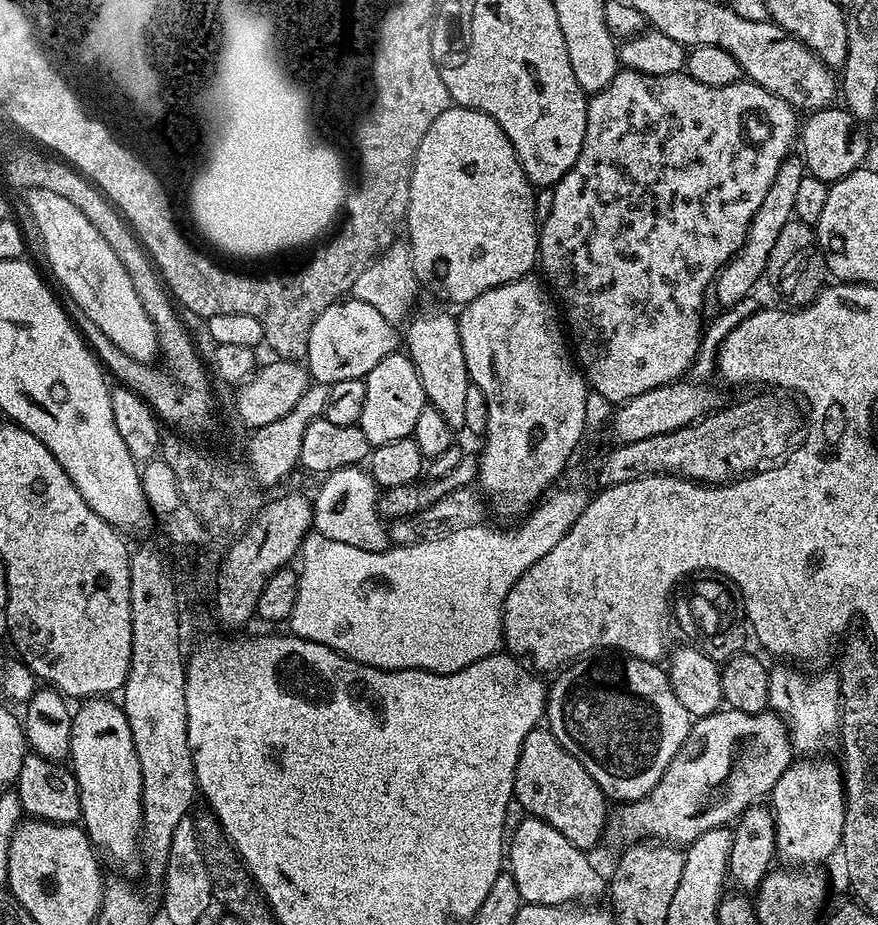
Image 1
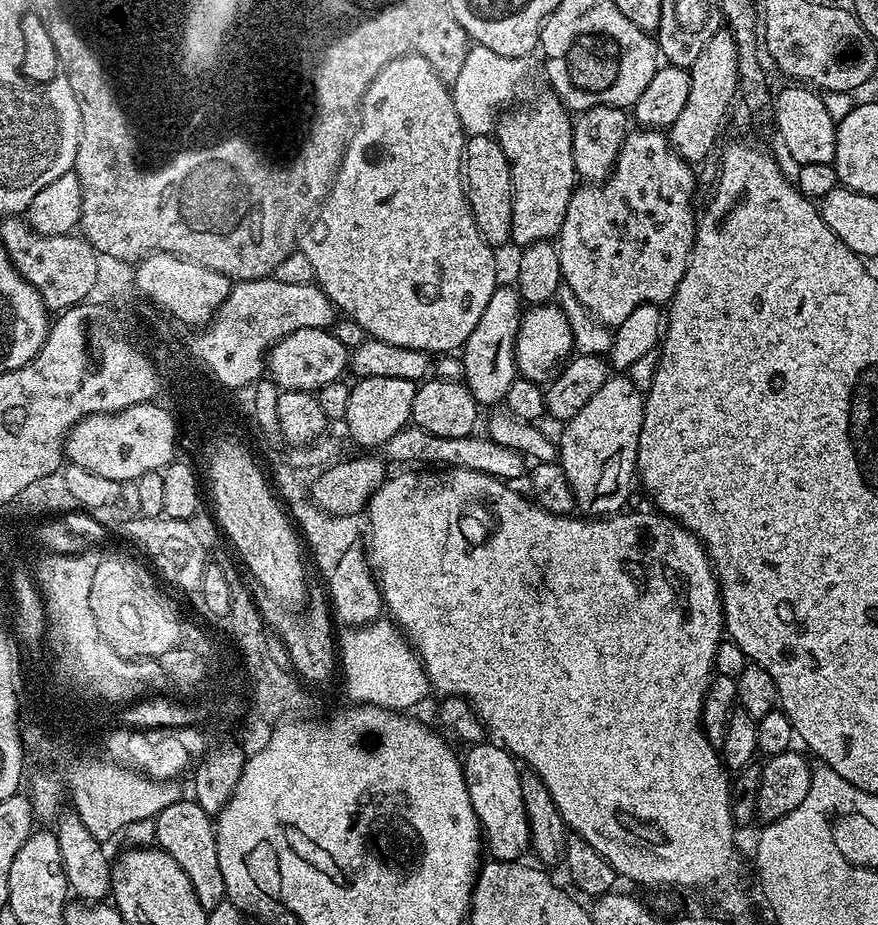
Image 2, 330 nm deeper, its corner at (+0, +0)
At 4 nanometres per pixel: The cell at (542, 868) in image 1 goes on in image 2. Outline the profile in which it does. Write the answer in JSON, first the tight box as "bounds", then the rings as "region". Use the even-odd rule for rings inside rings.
{"bounds":[463,742,531,861],"region":[[[494,742],[474,744],[467,749],[468,757],[463,757],[464,777],[466,790],[470,794],[470,806],[474,806],[474,814],[480,819],[482,840],[486,850],[493,859],[500,861],[517,861],[524,850],[531,845],[529,838],[529,820],[526,818],[525,806],[522,802],[521,780],[522,775],[519,763],[510,752]]]}

